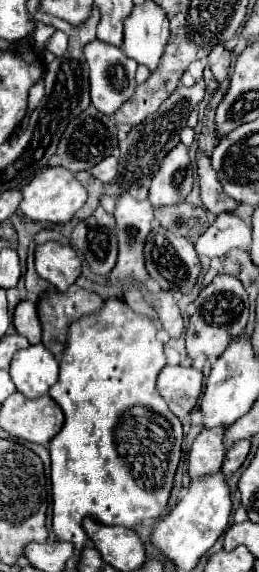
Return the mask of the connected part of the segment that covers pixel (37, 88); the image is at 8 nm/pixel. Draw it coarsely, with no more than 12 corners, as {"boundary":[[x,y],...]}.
{"boundary":[[41,77],[29,93],[29,111],[41,101],[45,79]]}

